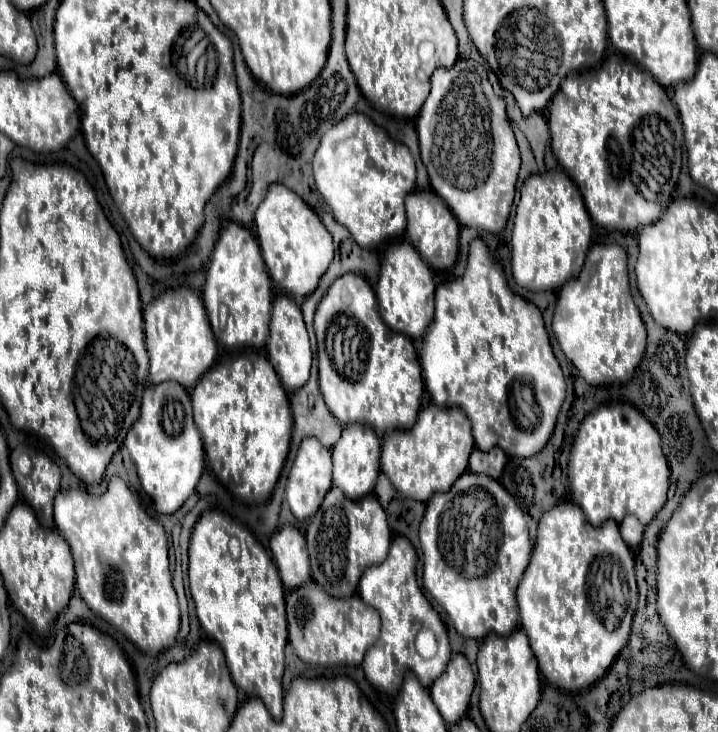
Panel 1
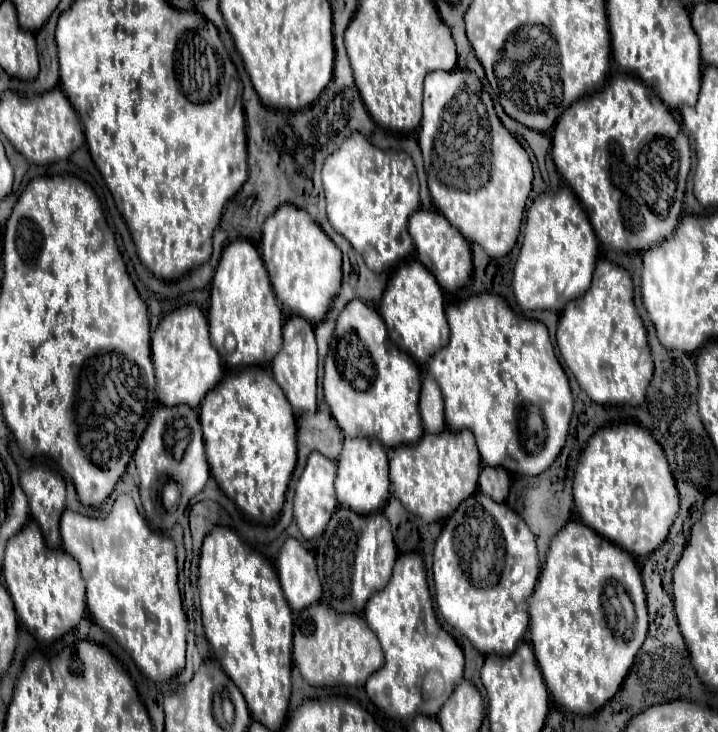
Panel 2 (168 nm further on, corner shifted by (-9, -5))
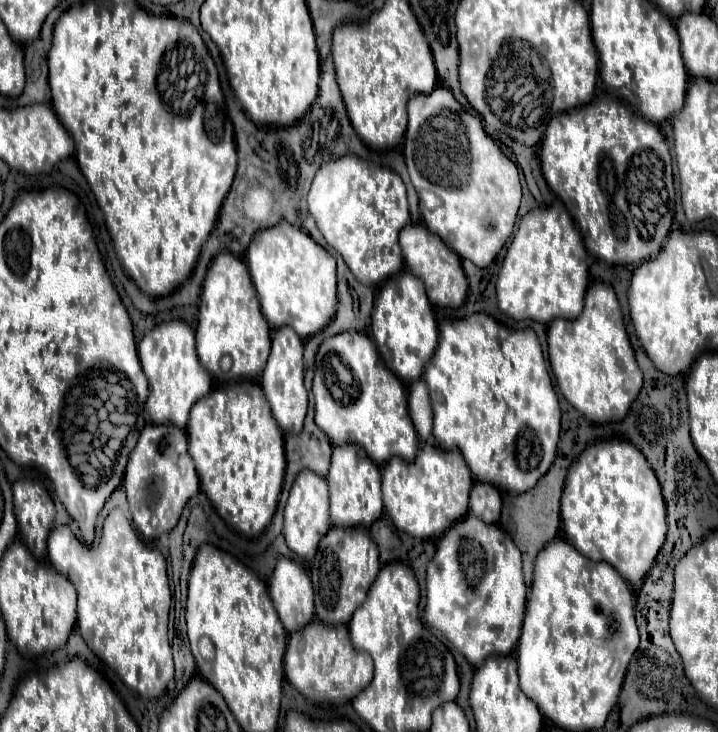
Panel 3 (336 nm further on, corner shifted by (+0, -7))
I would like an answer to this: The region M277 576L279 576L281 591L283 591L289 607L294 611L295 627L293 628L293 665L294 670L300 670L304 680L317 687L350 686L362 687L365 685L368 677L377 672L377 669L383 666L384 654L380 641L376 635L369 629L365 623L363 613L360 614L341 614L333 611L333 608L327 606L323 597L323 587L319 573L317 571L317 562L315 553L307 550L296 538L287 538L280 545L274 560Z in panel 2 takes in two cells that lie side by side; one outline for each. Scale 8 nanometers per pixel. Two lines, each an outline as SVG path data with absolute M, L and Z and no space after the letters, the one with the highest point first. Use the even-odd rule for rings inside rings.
M287 538L280 545L274 560L281 591L294 613L319 603L323 597L323 587L315 553L307 550L296 538Z
M324 601L311 604L294 613L293 665L304 680L317 687L362 687L368 677L383 666L384 654L380 641L365 623L363 613L341 614L333 611Z

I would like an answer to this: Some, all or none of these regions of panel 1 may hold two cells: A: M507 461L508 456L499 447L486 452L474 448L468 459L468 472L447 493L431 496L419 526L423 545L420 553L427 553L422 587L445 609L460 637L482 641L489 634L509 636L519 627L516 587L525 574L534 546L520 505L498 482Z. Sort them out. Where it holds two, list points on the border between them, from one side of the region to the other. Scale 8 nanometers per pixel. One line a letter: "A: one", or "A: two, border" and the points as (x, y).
A: two, border (468, 472), (483, 474), (486, 477), (492, 477), (497, 480)

